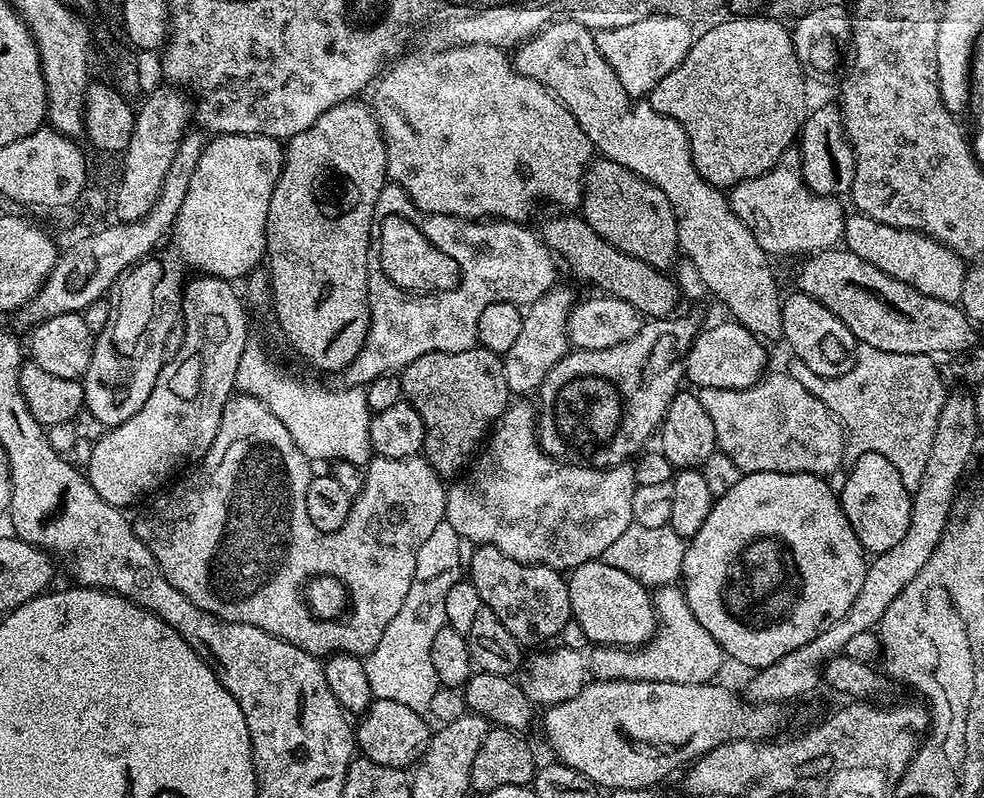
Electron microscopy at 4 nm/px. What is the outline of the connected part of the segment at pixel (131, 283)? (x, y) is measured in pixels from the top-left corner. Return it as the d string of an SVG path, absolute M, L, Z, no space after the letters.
M145 258L133 264L123 276L120 277L118 283L115 285L114 293L116 292L116 301L113 299L110 304L110 311L108 314L108 326L103 332L95 337L92 345L92 361L86 370L86 374L82 377L84 385L84 408L89 412L98 423L104 424L105 429L112 429L126 422L127 419L133 418L138 410L142 409L142 404L146 402L146 398L150 397L150 392L154 389L155 380L159 376L166 361L166 349L168 346L168 339L172 333L173 328L177 327L178 321L181 319L181 291L182 279L180 280L180 272L176 268L160 268L160 264L153 258Z

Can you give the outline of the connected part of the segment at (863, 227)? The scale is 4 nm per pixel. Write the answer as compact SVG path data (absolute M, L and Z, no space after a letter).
M852 214L844 221L842 244L847 251L870 262L870 266L878 266L878 270L890 274L890 278L898 278L898 282L906 282L930 298L951 304L959 301L966 271L965 261L933 236L925 236L923 232L910 228L886 226L868 216Z

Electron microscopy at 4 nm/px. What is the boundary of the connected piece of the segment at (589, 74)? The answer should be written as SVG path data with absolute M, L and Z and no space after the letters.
M555 20L553 24L547 24L532 40L527 40L515 49L514 63L517 72L545 84L568 107L578 126L582 126L593 149L603 159L618 162L646 182L658 186L658 190L662 190L662 194L670 198L670 206L676 219L676 243L679 251L692 263L694 270L698 270L705 289L709 293L713 292L728 307L728 312L732 315L729 317L735 323L765 342L779 341L784 334L780 313L782 291L776 285L772 268L768 265L770 257L762 250L762 246L758 246L758 238L754 238L746 222L742 222L742 218L734 214L727 195L706 178L702 178L702 174L698 174L684 127L674 118L654 110L651 104L634 102L610 62L600 53L597 37L589 28L573 20Z

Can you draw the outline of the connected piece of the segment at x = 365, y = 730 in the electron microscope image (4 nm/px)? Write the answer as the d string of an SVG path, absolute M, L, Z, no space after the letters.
M373 699L359 720L360 725L357 723L354 728L355 747L364 751L361 752L363 759L379 765L407 769L419 761L431 740L432 730L426 724L427 719L417 709L402 702Z

